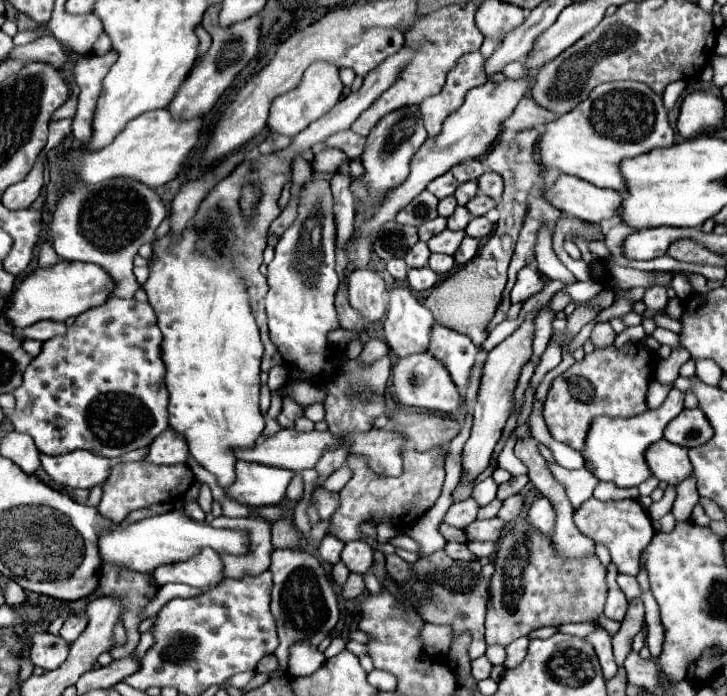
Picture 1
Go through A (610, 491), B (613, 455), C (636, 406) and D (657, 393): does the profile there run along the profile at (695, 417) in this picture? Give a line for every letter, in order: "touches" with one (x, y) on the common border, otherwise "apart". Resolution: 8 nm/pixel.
A: apart
B: touches (669, 422)
C: apart
D: apart

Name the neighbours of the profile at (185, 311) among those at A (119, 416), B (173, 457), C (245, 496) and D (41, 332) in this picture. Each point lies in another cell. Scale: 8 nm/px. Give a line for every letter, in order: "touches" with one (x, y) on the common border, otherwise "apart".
A: touches (162, 360)
B: touches (182, 436)
C: touches (235, 475)
D: apart

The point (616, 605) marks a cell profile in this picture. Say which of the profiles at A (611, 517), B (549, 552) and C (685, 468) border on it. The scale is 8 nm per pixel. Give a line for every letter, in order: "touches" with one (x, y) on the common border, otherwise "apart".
A: touches (615, 566)
B: touches (606, 590)
C: apart

